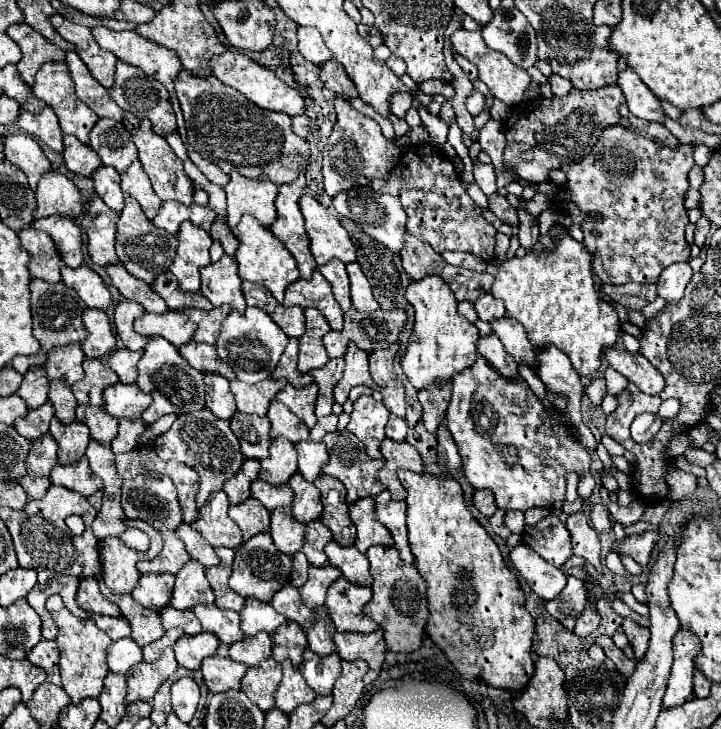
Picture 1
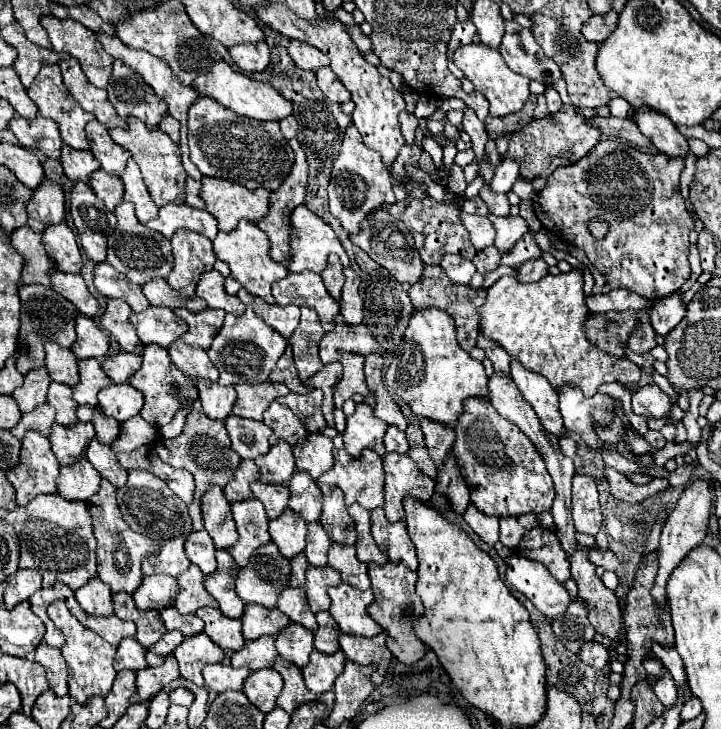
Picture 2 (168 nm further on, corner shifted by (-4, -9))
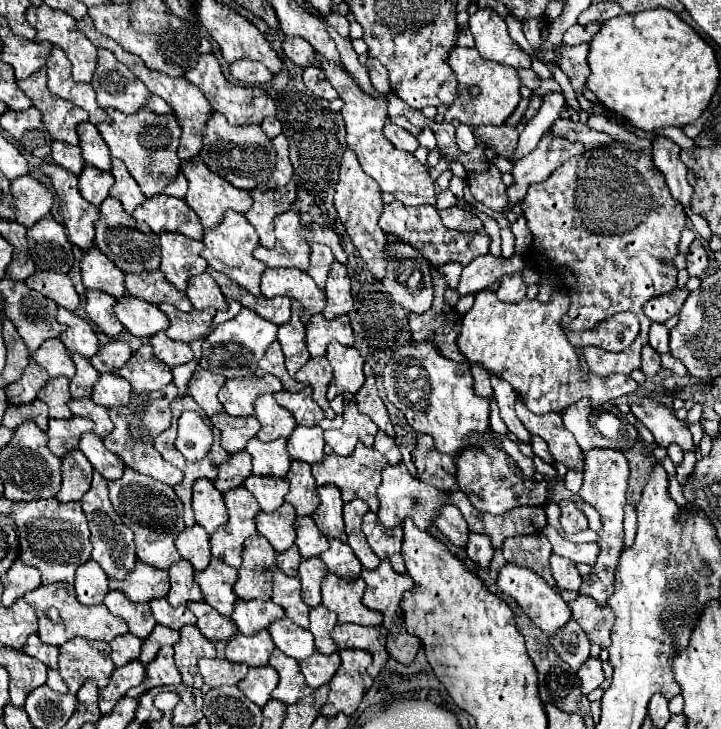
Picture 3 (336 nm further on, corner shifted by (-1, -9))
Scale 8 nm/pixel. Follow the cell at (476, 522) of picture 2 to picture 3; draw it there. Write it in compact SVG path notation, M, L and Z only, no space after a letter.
M468 533L466 551L468 551L468 557L478 563L480 569L488 569L490 559L494 555L494 549L490 547L490 537L484 537L482 533Z

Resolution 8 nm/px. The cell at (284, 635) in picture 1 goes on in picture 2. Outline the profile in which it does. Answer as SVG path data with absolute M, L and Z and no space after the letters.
M291 621L281 633L277 633L275 645L281 657L293 661L297 667L305 667L313 651L313 631Z

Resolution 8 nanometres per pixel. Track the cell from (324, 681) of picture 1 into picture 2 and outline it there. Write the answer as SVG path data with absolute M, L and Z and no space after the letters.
M313 649L309 663L303 667L305 685L313 693L325 693L333 689L337 675L345 667L345 653L337 651L333 655L323 655Z

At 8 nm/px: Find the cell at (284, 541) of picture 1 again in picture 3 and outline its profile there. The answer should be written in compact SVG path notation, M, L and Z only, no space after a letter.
M284 503L280 509L272 513L260 511L256 517L256 529L270 541L274 551L282 553L296 543L294 521L296 521L294 507L290 503Z

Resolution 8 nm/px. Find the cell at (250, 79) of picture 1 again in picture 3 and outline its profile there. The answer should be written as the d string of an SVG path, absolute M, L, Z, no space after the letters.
M202 55L198 59L198 65L186 73L186 79L190 83L194 83L204 97L210 101L212 109L216 109L218 113L222 113L230 125L260 125L266 117L276 115L276 103L274 99L262 91L260 87L252 87L252 85L234 85L230 83L222 71L220 71L220 63L216 61L216 57L210 55Z

